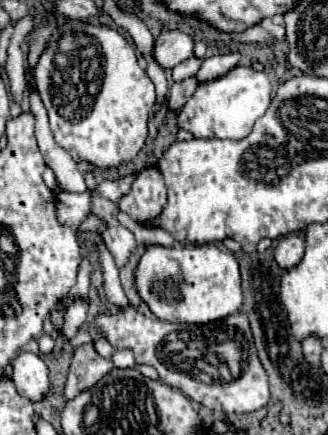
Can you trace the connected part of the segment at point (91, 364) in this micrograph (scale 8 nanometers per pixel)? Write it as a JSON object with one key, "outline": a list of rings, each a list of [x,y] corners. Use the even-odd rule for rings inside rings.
{"outline":[[[93,344],[79,346],[75,350],[75,356],[73,356],[73,362],[69,368],[69,376],[67,376],[67,384],[65,384],[65,398],[71,400],[71,398],[75,398],[75,394],[95,386],[95,382],[99,382],[99,378],[109,374],[113,368],[115,368],[113,362],[99,356],[95,352]]]}

